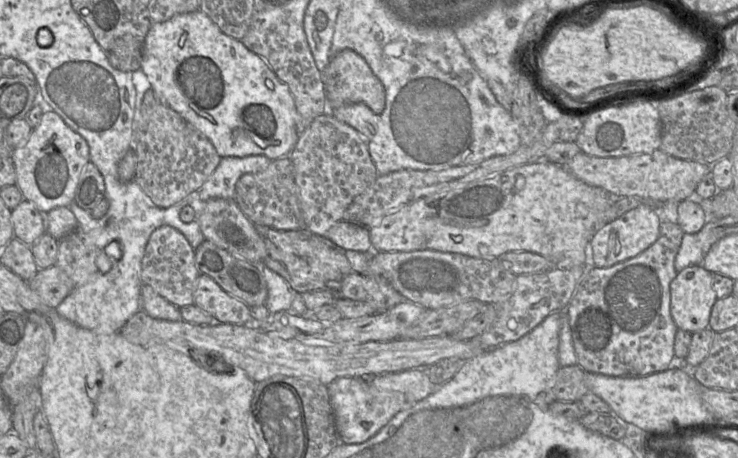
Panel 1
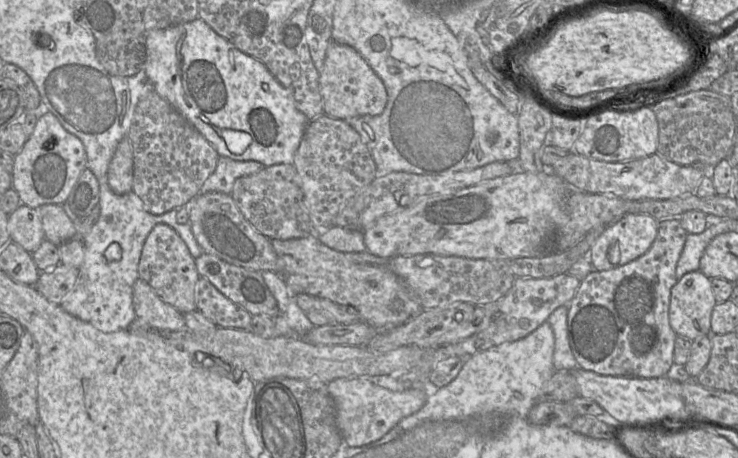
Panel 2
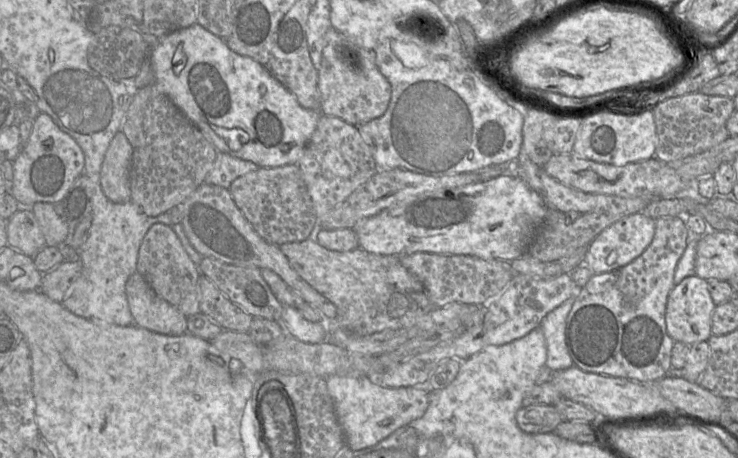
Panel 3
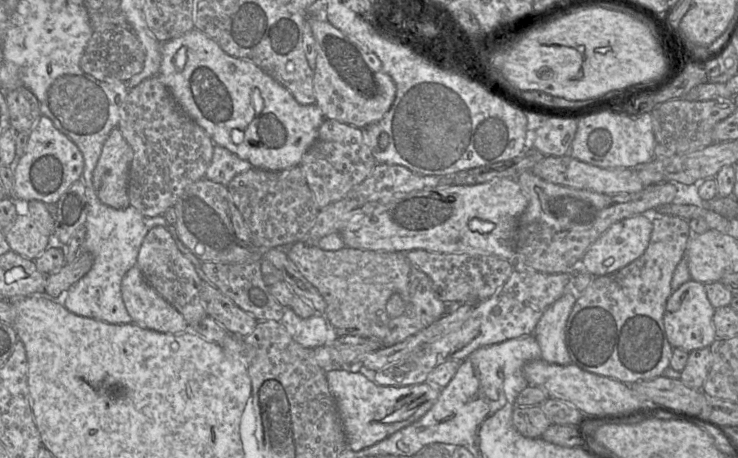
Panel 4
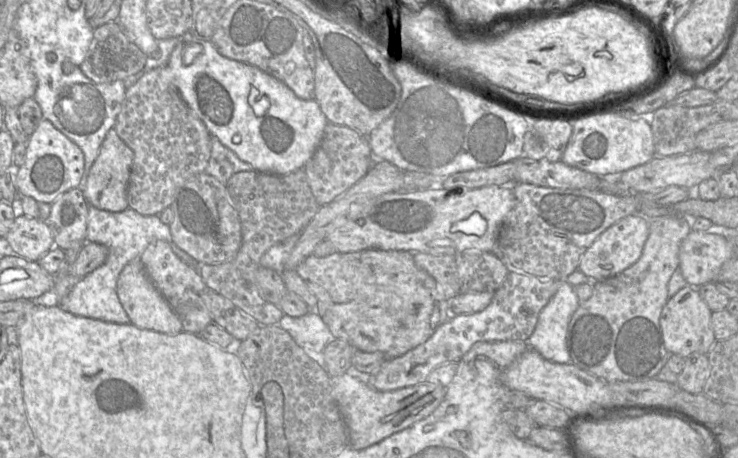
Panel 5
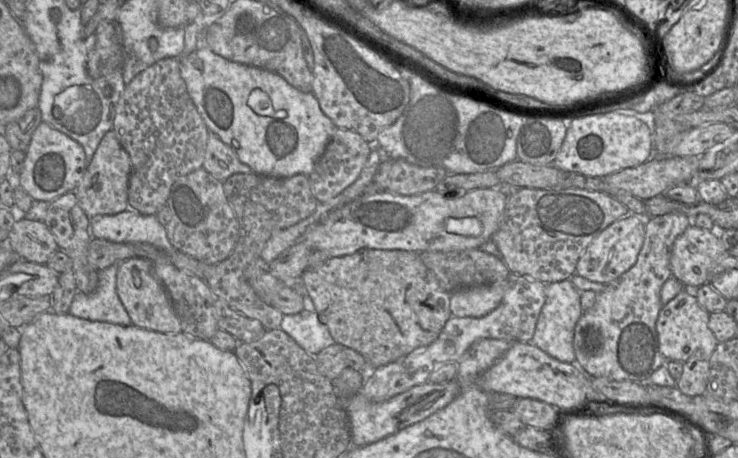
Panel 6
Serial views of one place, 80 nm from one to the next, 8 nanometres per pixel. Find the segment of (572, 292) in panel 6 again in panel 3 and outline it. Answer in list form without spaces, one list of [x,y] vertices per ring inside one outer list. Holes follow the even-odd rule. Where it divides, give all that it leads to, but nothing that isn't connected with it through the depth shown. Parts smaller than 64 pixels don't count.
[[[569,298],[549,312],[541,321],[547,343],[546,371],[556,372],[574,365],[566,343],[566,320],[575,298]]]

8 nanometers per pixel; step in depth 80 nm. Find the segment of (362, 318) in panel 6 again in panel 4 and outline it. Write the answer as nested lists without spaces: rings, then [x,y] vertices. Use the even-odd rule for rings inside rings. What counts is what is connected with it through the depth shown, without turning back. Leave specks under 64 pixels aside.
[[[296,242],[286,247],[286,253],[324,298],[324,316],[338,337],[368,337],[389,347],[429,327],[449,311],[449,305],[437,297],[431,279],[415,268],[404,252],[347,247],[326,251],[317,244]]]

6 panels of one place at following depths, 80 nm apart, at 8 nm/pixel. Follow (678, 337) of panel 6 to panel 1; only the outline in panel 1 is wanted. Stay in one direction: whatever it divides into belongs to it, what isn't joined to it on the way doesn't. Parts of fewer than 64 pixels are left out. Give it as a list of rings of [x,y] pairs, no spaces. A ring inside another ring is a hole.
[[[702,265],[688,266],[670,284],[671,315],[680,330],[694,333],[709,327],[712,307],[717,300],[713,274]]]

